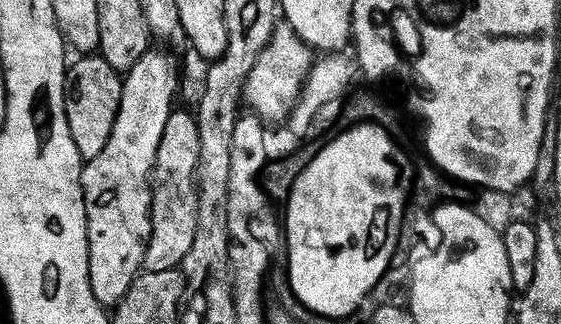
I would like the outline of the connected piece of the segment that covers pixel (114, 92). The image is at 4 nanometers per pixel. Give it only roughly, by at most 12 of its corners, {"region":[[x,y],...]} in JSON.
{"region":[[104,57],[69,64],[64,109],[83,161],[104,149],[123,76]]}

